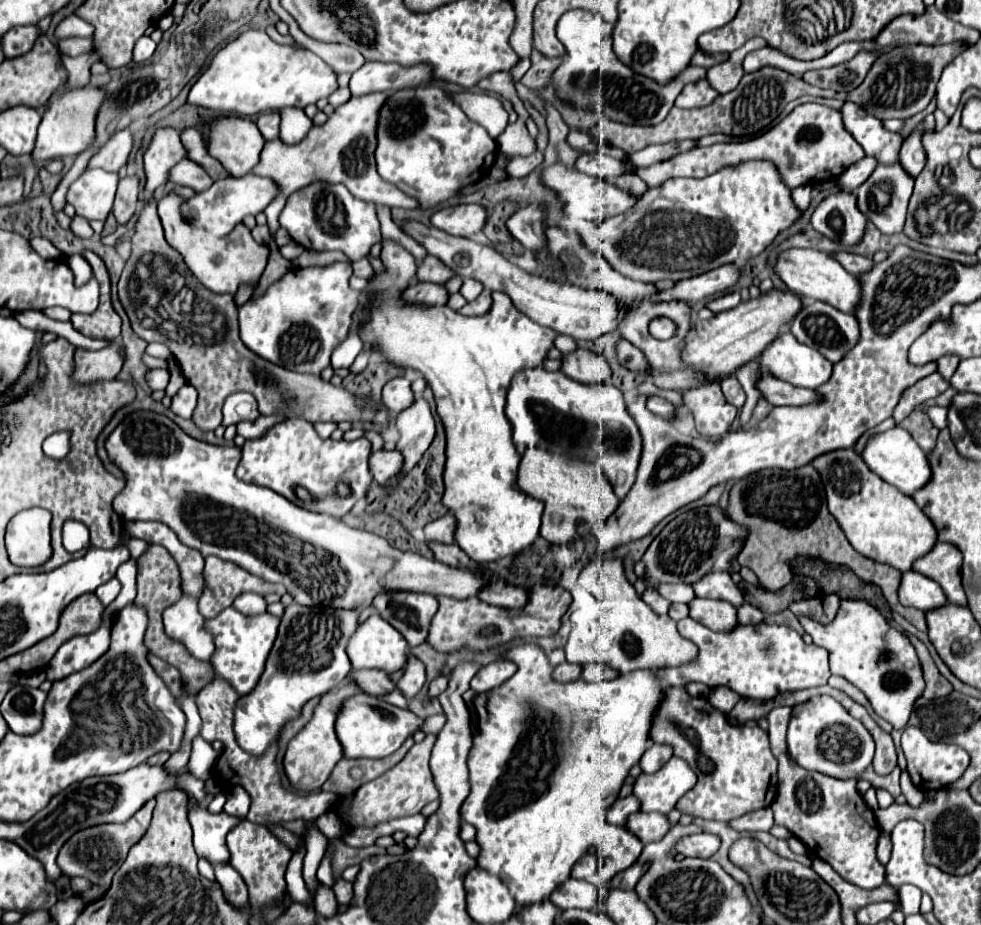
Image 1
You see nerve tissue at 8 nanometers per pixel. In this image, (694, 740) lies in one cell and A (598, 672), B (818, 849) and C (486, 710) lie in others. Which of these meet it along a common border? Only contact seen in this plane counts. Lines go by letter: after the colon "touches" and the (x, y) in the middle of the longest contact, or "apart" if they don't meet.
A: apart
B: touches (777, 767)
C: touches (654, 715)

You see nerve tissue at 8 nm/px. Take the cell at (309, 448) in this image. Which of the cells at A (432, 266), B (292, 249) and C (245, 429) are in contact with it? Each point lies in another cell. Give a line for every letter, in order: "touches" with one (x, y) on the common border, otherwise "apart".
A: apart
B: apart
C: touches (266, 430)

